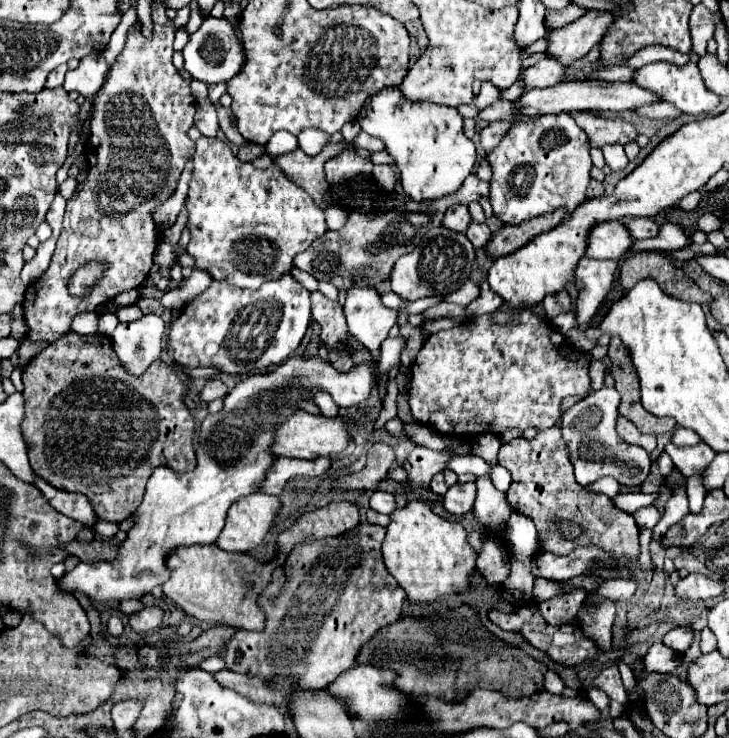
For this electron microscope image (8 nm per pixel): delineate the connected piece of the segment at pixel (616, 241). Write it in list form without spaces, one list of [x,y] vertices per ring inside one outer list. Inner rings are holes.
[[[602,221],[588,231],[586,243],[586,257],[620,259],[620,255],[630,247],[632,239],[620,221]]]

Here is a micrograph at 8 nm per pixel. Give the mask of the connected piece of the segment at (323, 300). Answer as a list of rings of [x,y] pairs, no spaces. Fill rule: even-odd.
[[[312,291],[310,299],[312,299],[312,317],[322,327],[320,339],[328,345],[328,349],[336,347],[340,341],[344,341],[346,349],[348,349],[350,333],[348,333],[348,327],[346,327],[346,321],[344,321],[342,305],[338,301],[328,299],[320,291]]]

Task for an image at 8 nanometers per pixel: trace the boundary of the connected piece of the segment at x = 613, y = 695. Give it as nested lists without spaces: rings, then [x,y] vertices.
[[[608,667],[604,669],[594,681],[592,681],[594,687],[602,687],[610,699],[612,699],[612,709],[610,709],[610,715],[612,717],[618,717],[624,713],[624,707],[626,707],[626,701],[628,701],[628,695],[622,687],[622,679],[620,679],[620,673],[618,673],[618,667]]]

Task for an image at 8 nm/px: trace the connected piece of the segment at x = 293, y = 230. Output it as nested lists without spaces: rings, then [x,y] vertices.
[[[200,137],[196,141],[194,171],[188,191],[188,227],[190,243],[188,253],[196,259],[196,267],[206,269],[212,277],[226,279],[230,285],[258,289],[264,281],[280,279],[292,267],[296,253],[308,249],[308,245],[324,233],[324,211],[294,185],[278,165],[268,169],[256,169],[252,163],[240,161],[228,143],[212,137]]]

